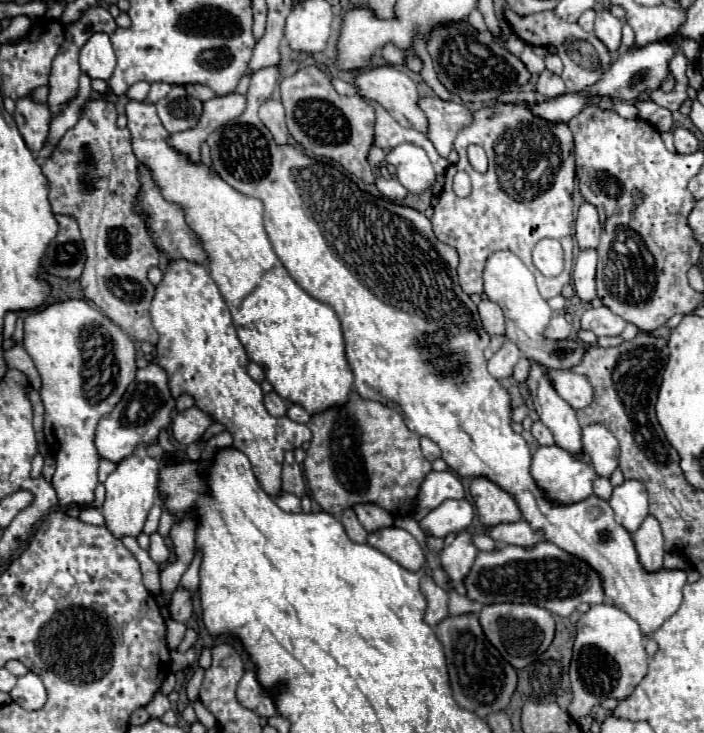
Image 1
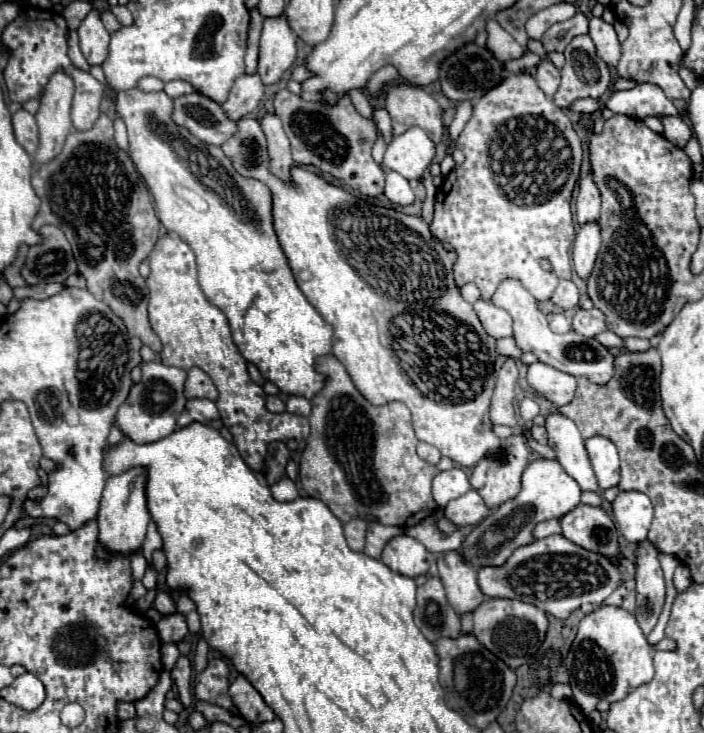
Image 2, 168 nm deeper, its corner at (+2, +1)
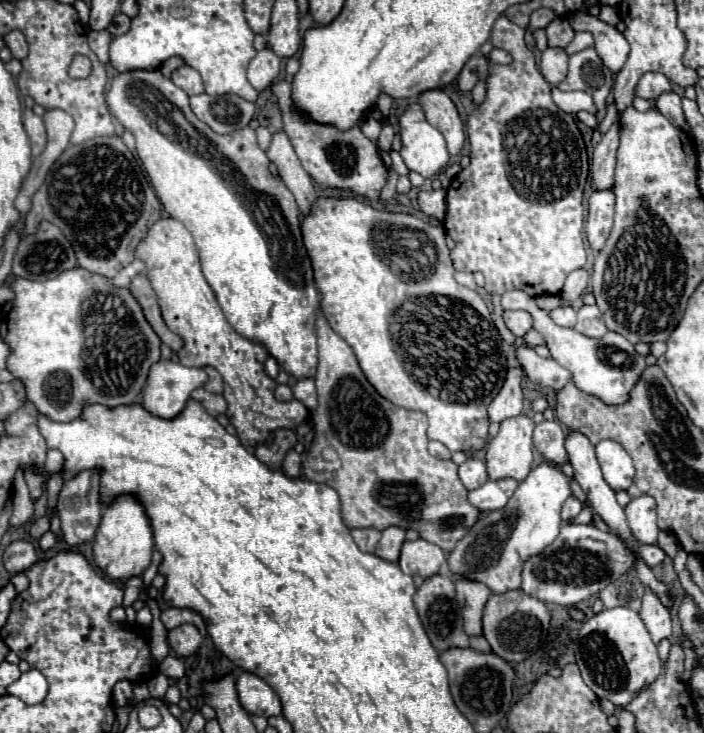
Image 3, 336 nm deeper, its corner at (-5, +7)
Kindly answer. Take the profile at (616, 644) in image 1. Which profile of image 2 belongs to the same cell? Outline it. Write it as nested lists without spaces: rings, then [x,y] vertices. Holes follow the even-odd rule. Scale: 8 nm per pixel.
[[[599,606],[579,622],[577,636],[565,658],[571,676],[575,704],[585,712],[593,712],[599,700],[619,702],[637,686],[653,678],[653,648],[633,614],[617,606]]]

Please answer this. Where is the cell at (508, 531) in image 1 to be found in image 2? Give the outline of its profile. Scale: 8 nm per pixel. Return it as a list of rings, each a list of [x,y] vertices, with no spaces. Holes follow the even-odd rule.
[[[553,518],[553,520],[545,520],[545,522],[537,524],[535,530],[533,530],[533,536],[535,536],[535,538],[547,538],[547,536],[559,534],[559,532],[561,532],[559,518]]]

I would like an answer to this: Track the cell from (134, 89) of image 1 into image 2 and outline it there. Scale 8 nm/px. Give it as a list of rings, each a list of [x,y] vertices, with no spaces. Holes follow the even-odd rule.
[[[143,78],[139,84],[137,84],[143,92],[157,92],[157,90],[163,90],[163,86],[165,86],[165,82],[163,80],[159,80],[159,78]]]

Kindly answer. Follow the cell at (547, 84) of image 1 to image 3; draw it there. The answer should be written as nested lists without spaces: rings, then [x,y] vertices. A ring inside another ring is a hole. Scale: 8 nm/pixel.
[[[546,48],[540,58],[540,72],[552,86],[558,86],[568,72],[568,54],[562,48]]]

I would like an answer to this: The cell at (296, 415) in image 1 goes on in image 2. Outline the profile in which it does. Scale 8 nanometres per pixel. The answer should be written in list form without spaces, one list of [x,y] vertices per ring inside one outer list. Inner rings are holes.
[[[289,396],[287,400],[287,410],[293,414],[301,414],[301,416],[309,416],[311,412],[311,402],[303,396]]]

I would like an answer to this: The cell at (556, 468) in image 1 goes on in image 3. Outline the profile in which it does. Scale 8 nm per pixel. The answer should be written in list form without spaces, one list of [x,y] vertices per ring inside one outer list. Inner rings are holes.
[[[544,460],[534,466],[528,478],[518,484],[508,504],[482,516],[458,542],[448,560],[452,574],[484,582],[496,594],[520,588],[522,562],[534,554],[540,554],[550,542],[554,542],[562,526],[562,522],[558,522],[562,504],[570,496],[570,478],[556,464]]]

